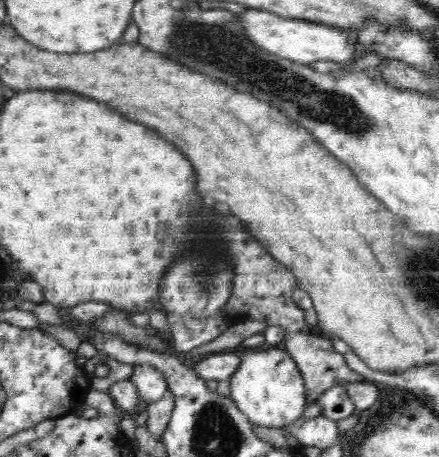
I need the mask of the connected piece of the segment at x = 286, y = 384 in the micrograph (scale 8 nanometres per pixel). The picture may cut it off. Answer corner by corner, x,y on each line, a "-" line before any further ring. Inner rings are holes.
248,350
229,381
231,399
253,425
284,430
290,423
303,416
307,404
305,382
296,361
286,350

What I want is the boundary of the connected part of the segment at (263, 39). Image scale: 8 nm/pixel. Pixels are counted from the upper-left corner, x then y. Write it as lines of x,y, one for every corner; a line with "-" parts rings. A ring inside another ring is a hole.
246,10
244,14
238,16
238,23
242,26
242,32
254,42
258,48
300,62
300,64
309,65
310,62
317,60
331,60
334,62
346,62
354,57
355,47
339,31
339,28
332,28
320,23
314,23
302,19
291,19
290,17
281,17
276,13
264,10

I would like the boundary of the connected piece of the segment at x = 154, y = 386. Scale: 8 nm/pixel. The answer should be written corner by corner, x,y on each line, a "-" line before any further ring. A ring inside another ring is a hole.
148,363
132,365
130,381
136,385
144,405
160,400
168,392
168,383
164,375

